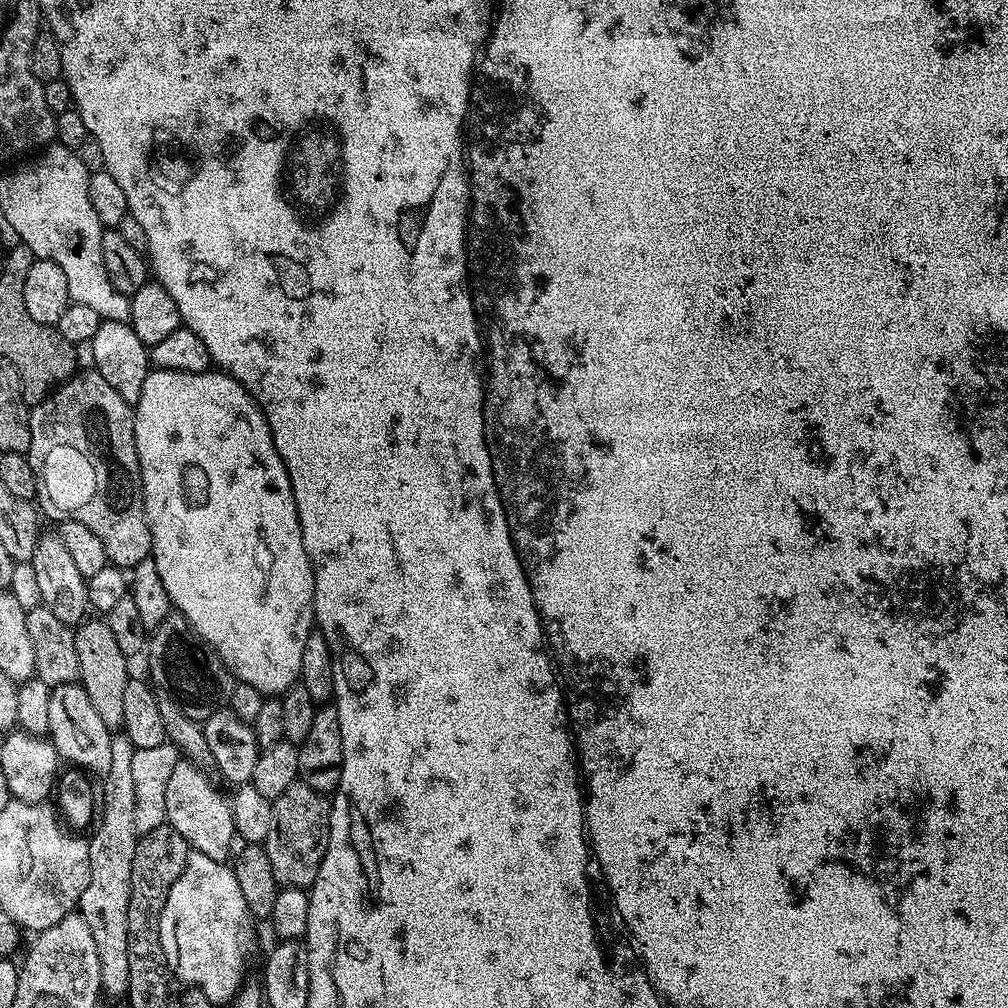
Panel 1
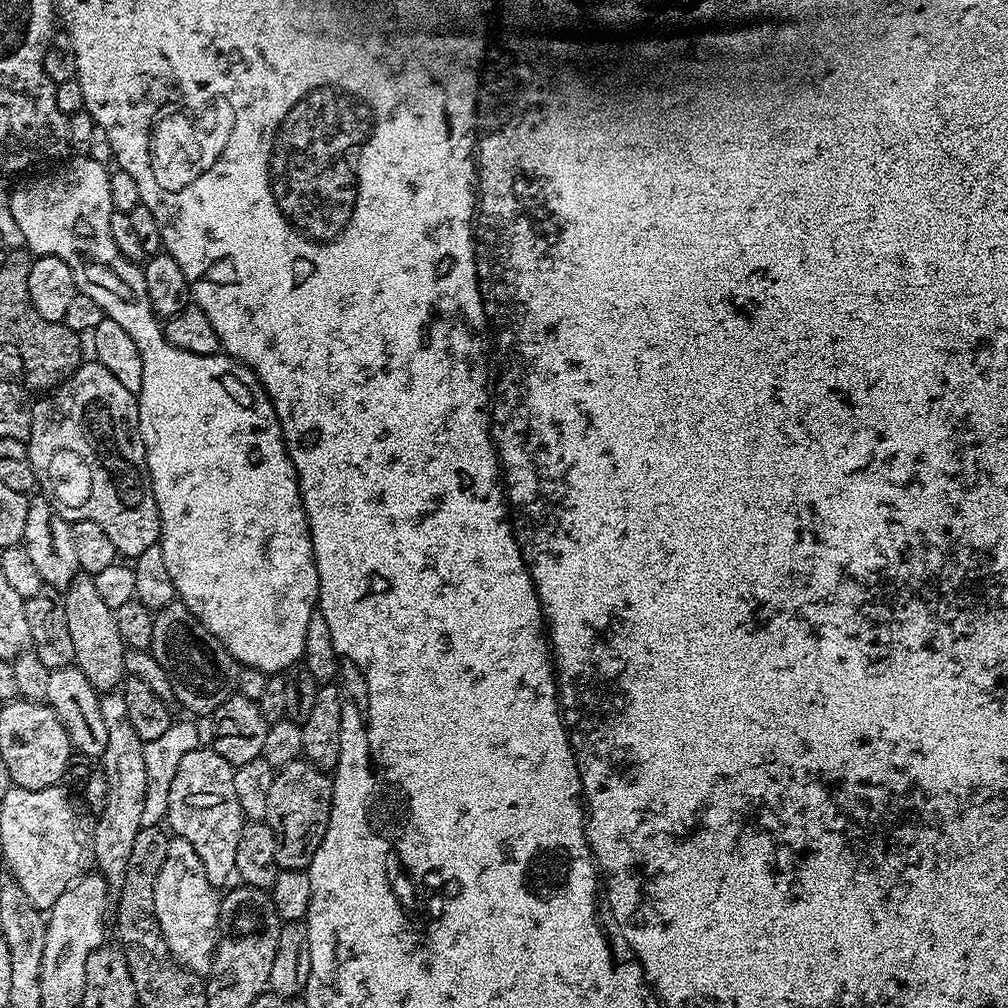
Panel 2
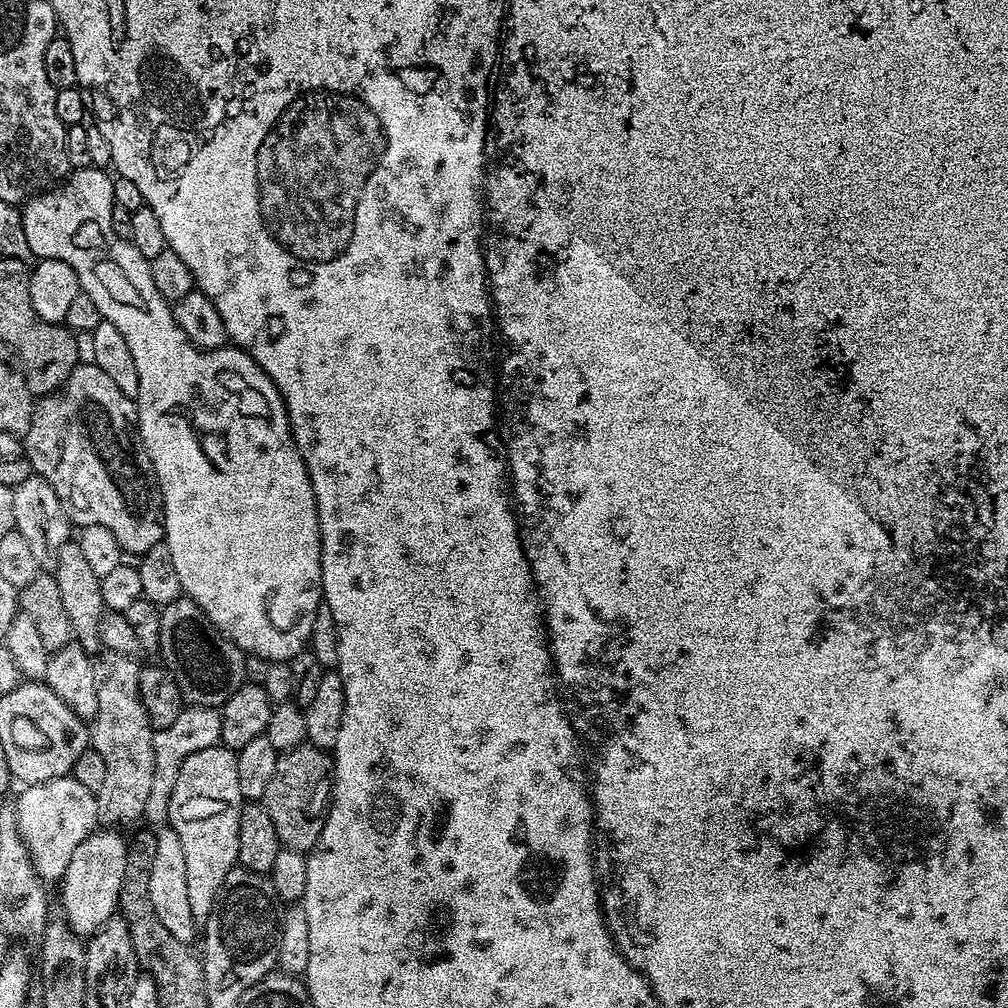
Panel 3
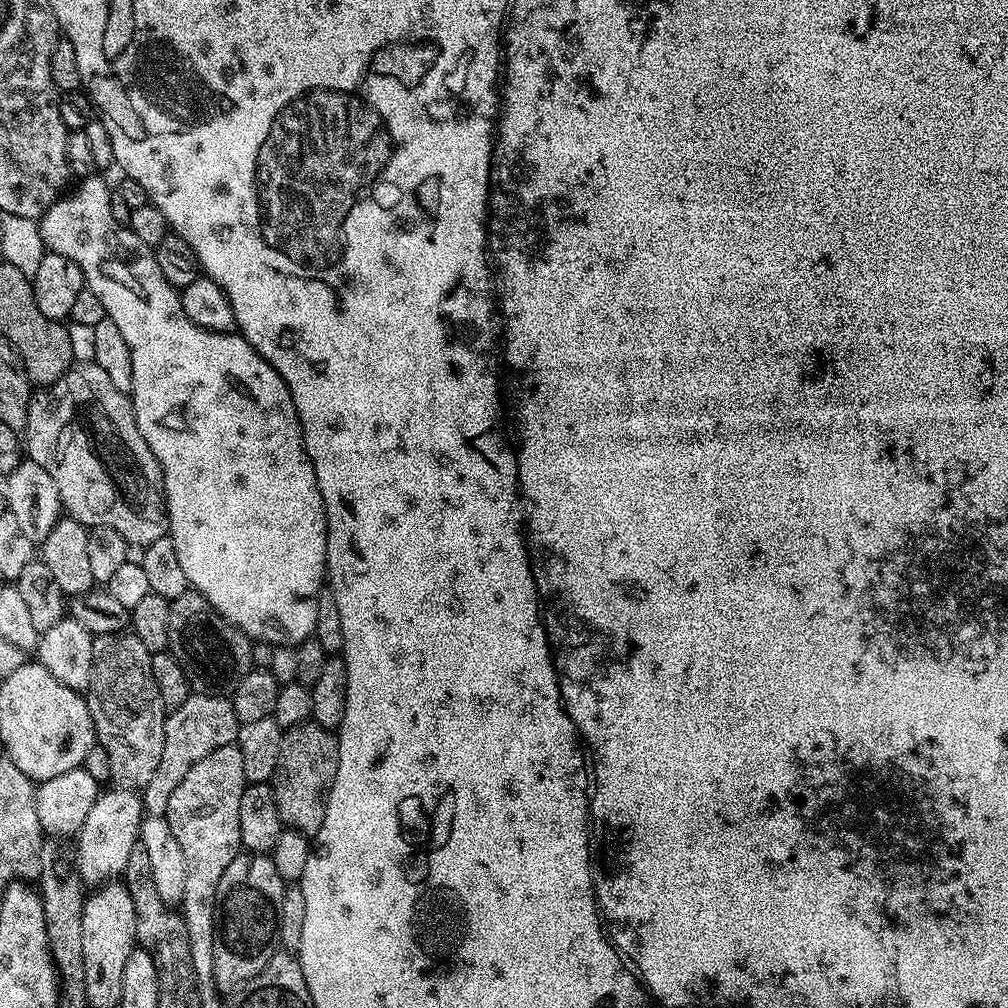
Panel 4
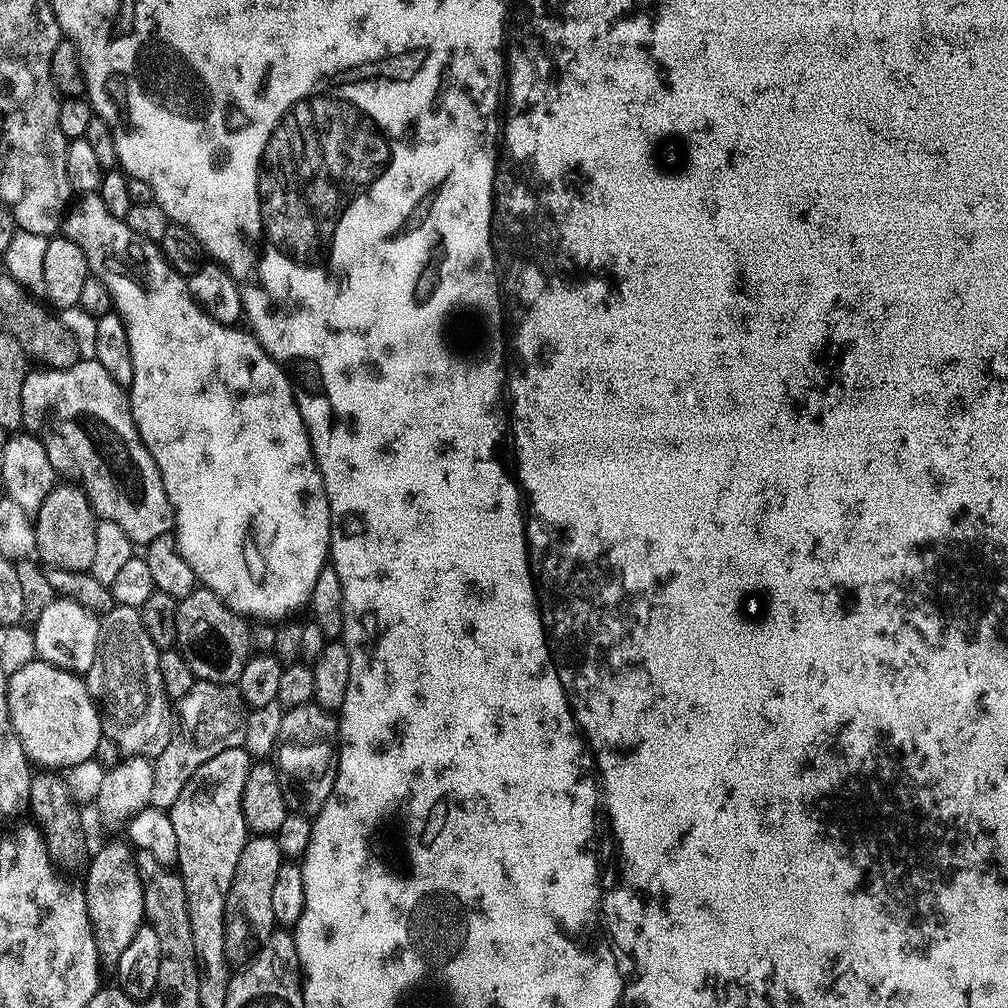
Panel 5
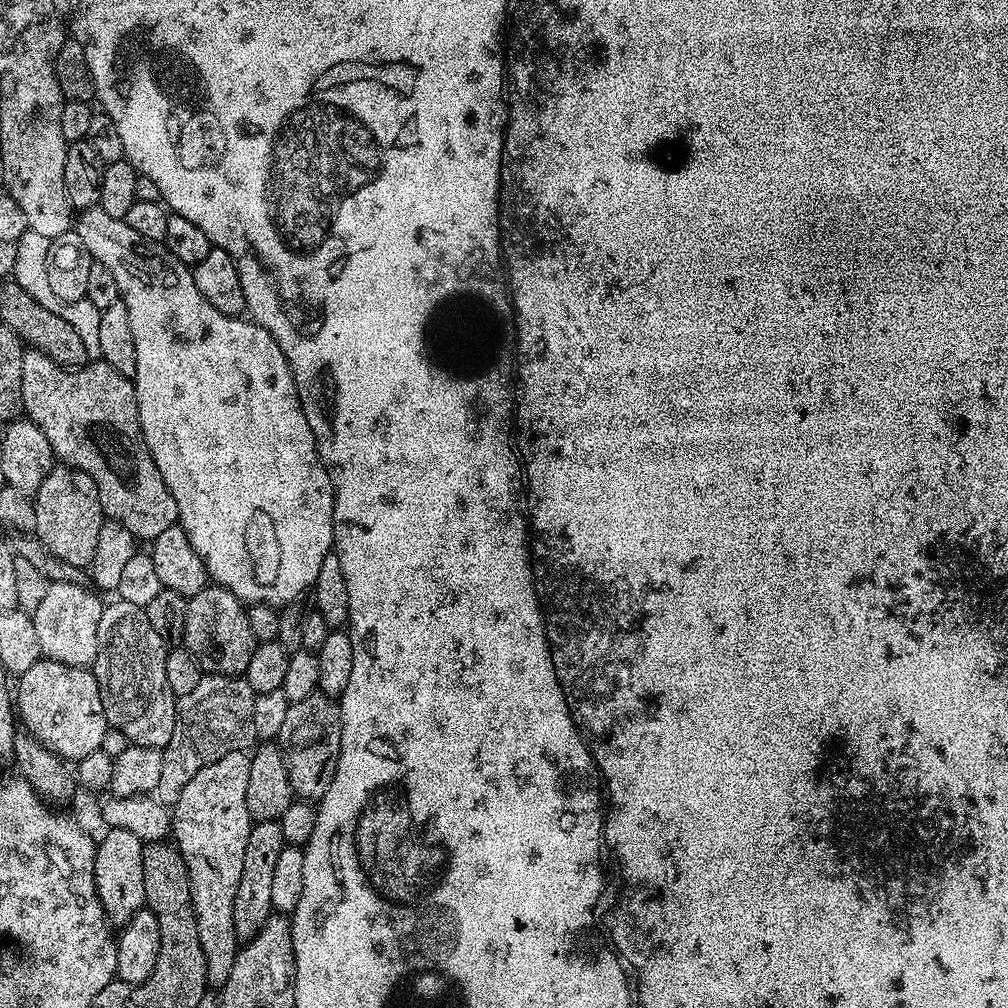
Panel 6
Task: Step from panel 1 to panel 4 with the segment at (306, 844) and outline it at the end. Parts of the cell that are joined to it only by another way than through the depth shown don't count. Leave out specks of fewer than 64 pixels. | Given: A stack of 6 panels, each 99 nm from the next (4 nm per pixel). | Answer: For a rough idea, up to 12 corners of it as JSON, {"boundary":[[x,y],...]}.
{"boundary":[[315,722],[281,735],[272,793],[285,829],[315,834],[340,741]]}

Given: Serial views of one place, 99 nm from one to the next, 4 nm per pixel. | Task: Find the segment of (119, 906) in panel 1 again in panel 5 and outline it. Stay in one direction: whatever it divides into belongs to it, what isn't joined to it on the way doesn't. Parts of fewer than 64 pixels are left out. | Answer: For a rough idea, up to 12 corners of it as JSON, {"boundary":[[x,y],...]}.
{"boundary":[[139,608],[103,613],[86,683],[102,736],[155,758],[174,708]]}

